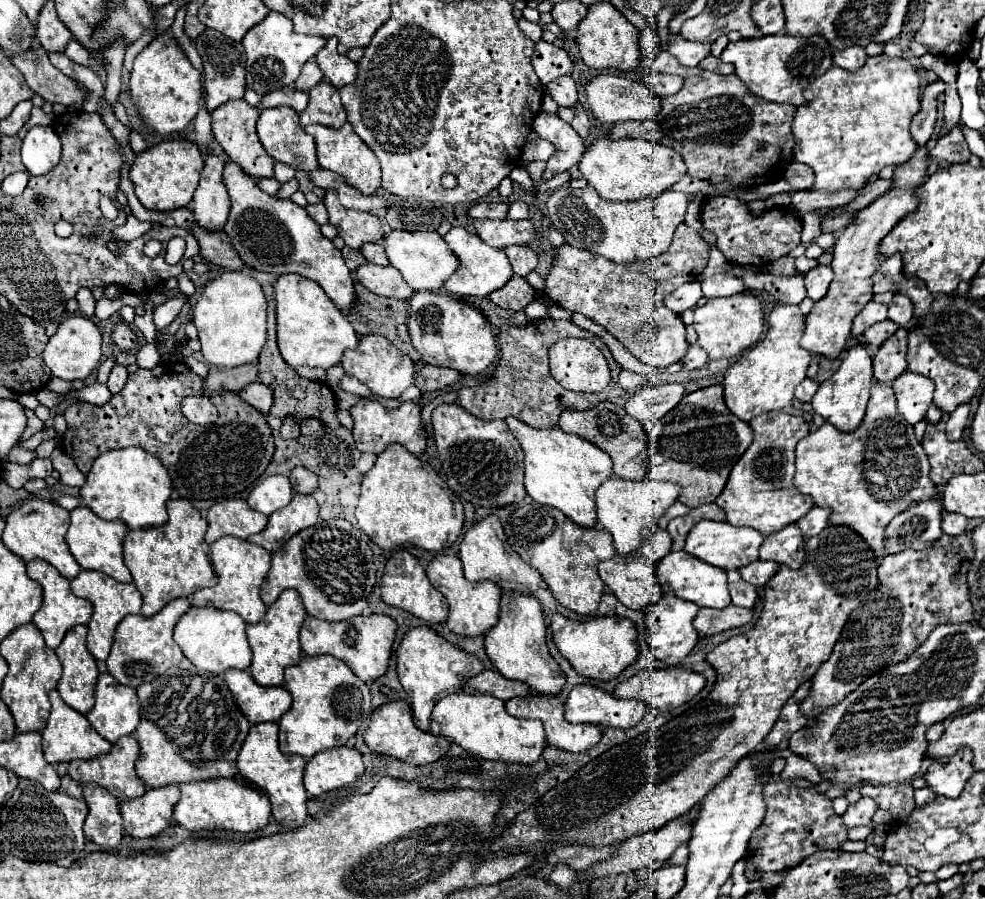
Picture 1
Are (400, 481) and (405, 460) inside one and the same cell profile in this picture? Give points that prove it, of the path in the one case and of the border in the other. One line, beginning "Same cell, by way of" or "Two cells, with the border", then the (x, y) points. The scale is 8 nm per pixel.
Same cell, by way of (398, 475)

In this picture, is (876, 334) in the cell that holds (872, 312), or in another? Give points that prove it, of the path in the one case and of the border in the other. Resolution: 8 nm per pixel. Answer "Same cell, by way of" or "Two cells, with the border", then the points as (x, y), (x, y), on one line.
Two cells, with the border (862, 335), (871, 325), (874, 325), (878, 322), (883, 322), (885, 319), (888, 318)

